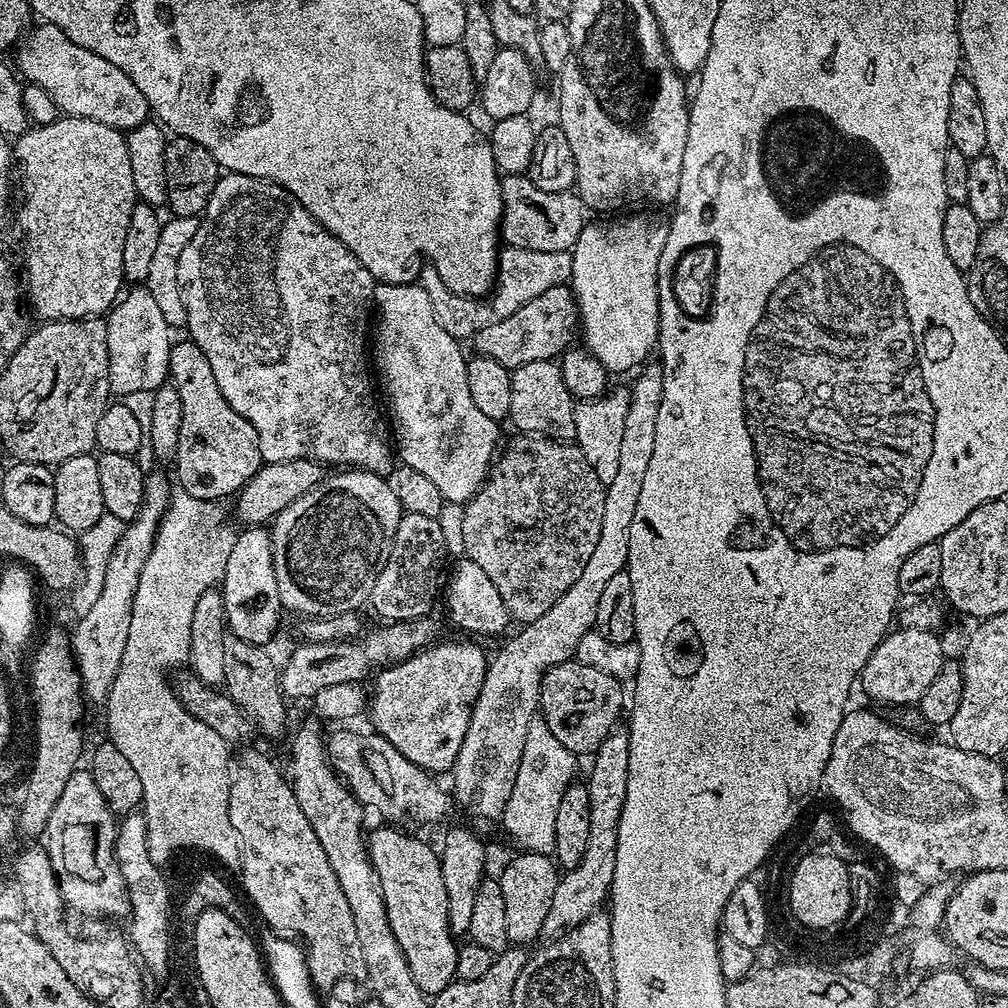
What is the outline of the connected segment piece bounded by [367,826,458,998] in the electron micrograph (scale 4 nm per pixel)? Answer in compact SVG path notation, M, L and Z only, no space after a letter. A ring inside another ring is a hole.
M384 826L388 828L371 829L370 835L367 837L368 853L372 859L374 870L378 874L378 882L380 883L380 893L386 902L386 914L390 918L390 930L394 930L394 938L398 938L398 946L402 946L402 954L406 954L406 962L410 966L410 974L414 974L414 982L418 982L418 990L422 990L424 995L431 998L437 996L442 990L446 990L446 986L457 979L456 974L456 950L458 947L457 937L452 931L450 922L448 921L448 911L446 910L446 886L442 882L442 866L440 865L440 857L437 849L431 848L424 840L419 840L416 836L407 836L404 832L399 832L399 827Z

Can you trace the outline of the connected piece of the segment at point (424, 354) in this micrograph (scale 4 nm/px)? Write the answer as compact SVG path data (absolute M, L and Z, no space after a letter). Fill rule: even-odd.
M377 283L372 298L378 305L378 312L380 308L380 321L374 324L374 368L377 373L380 371L384 375L387 415L394 425L399 459L406 466L418 470L418 474L426 474L426 478L438 486L445 501L465 505L488 479L494 453L501 443L501 425L486 418L486 414L481 414L478 406L474 406L474 398L470 398L470 386L466 383L468 360L460 349L463 347L450 338L442 326L438 326L438 318L434 318L434 310L430 310L430 294L426 294L419 283Z

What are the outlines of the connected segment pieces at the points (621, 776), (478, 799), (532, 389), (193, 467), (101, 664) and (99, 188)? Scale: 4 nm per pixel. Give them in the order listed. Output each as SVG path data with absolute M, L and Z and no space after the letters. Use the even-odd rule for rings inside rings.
M613 730L602 746L591 757L592 769L586 783L590 794L590 838L586 854L578 866L567 869L560 876L554 890L554 902L546 914L543 935L555 938L575 924L582 923L590 914L601 911L600 904L609 899L614 882L614 862L618 850L618 824L622 818L622 804L626 802L626 774L630 770L630 742L624 730Z
M648 362L643 365L635 373L636 381L630 384L630 410L626 412L626 423L622 429L622 447L620 457L618 457L618 471L614 474L614 479L608 483L604 489L606 494L606 502L602 509L602 530L598 534L598 546L594 546L593 552L590 553L590 558L586 562L586 567L582 569L582 574L574 582L574 586L570 586L570 590L566 590L566 594L562 594L562 598L558 598L558 602L554 602L554 606L550 610L546 610L546 614L542 614L542 618L538 618L534 622L523 625L517 636L512 636L500 649L496 652L496 657L493 655L488 662L486 670L486 678L482 682L482 690L478 690L478 698L472 707L472 717L470 718L470 726L466 730L466 738L462 742L462 750L458 752L458 758L452 763L450 769L450 777L452 776L452 786L450 792L455 797L455 803L458 805L459 811L464 811L466 815L473 816L476 820L496 820L499 821L506 810L506 802L510 802L510 794L516 785L518 778L518 770L522 762L522 754L526 746L526 738L533 720L537 719L538 709L540 707L540 687L542 686L542 678L548 673L551 668L564 664L568 660L573 659L578 650L578 642L582 639L582 634L593 631L596 622L596 611L598 610L598 601L602 599L602 593L605 586L610 583L610 578L614 578L614 574L625 571L628 566L628 555L630 554L630 522L634 522L634 510L638 506L638 497L642 494L642 481L646 478L646 469L650 466L650 457L654 455L654 434L658 427L658 406L662 406L662 386L664 385L664 365L660 362Z
M555 359L528 362L513 369L511 373L510 394L513 400L510 402L508 420L516 427L515 431L520 434L535 434L562 441L575 437L576 404L570 390L566 390L566 382L562 382L559 363Z
M183 339L173 343L168 363L170 382L182 398L182 434L178 434L178 450L174 457L175 483L179 491L194 494L194 498L223 501L224 496L235 497L259 470L262 463L260 439L254 426L222 398L222 390L218 390L218 382L214 382L214 370L210 370L206 354L202 354L192 339Z
M149 471L144 478L142 506L134 519L127 521L124 533L102 568L100 593L98 602L88 611L85 617L75 621L76 629L71 629L72 655L75 666L80 672L83 693L89 701L103 705L108 698L114 678L118 674L118 666L122 662L122 654L126 650L126 638L130 638L130 614L134 606L134 594L138 590L138 582L142 574L142 566L146 566L146 558L150 558L150 550L156 541L156 531L160 528L160 519L168 509L168 501L172 499L173 485L160 472Z
M61 115L60 119L50 122L49 124L36 124L29 127L27 132L23 132L20 136L15 137L14 140L14 156L18 161L18 172L20 168L20 209L15 209L14 224L24 231L24 272L22 271L23 279L26 281L26 300L32 303L31 311L41 317L41 321L55 321L55 320L85 320L88 317L103 317L105 313L111 309L112 305L116 303L118 297L121 295L122 289L125 287L126 281L124 279L124 271L122 270L122 246L126 238L126 230L130 226L130 214L134 210L134 206L138 202L136 191L134 190L134 174L130 171L130 154L128 153L128 142L125 133L119 128L111 128L110 126L102 126L102 122L94 122L94 118L78 118L77 116Z

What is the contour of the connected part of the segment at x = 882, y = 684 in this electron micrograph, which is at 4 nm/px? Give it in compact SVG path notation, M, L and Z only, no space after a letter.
M903 626L889 631L860 672L859 687L864 687L865 694L880 704L919 705L922 694L930 690L930 682L938 678L940 667L946 662L944 648L936 635L935 631L926 628Z

